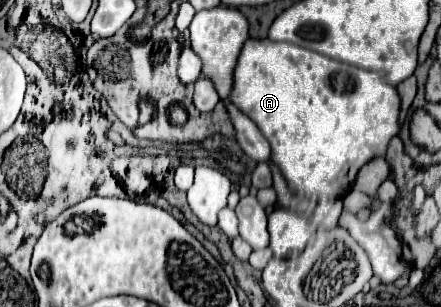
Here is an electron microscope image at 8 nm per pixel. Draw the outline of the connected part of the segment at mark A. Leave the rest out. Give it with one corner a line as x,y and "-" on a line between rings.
248,38
244,42
234,68
230,102
256,122
262,136
268,138
272,162
280,166
290,190
306,198
338,198
338,194
350,190
358,170
374,156
384,156
390,138
400,130
400,98
396,88
384,82
382,74
354,68
292,42
272,42
270,38

